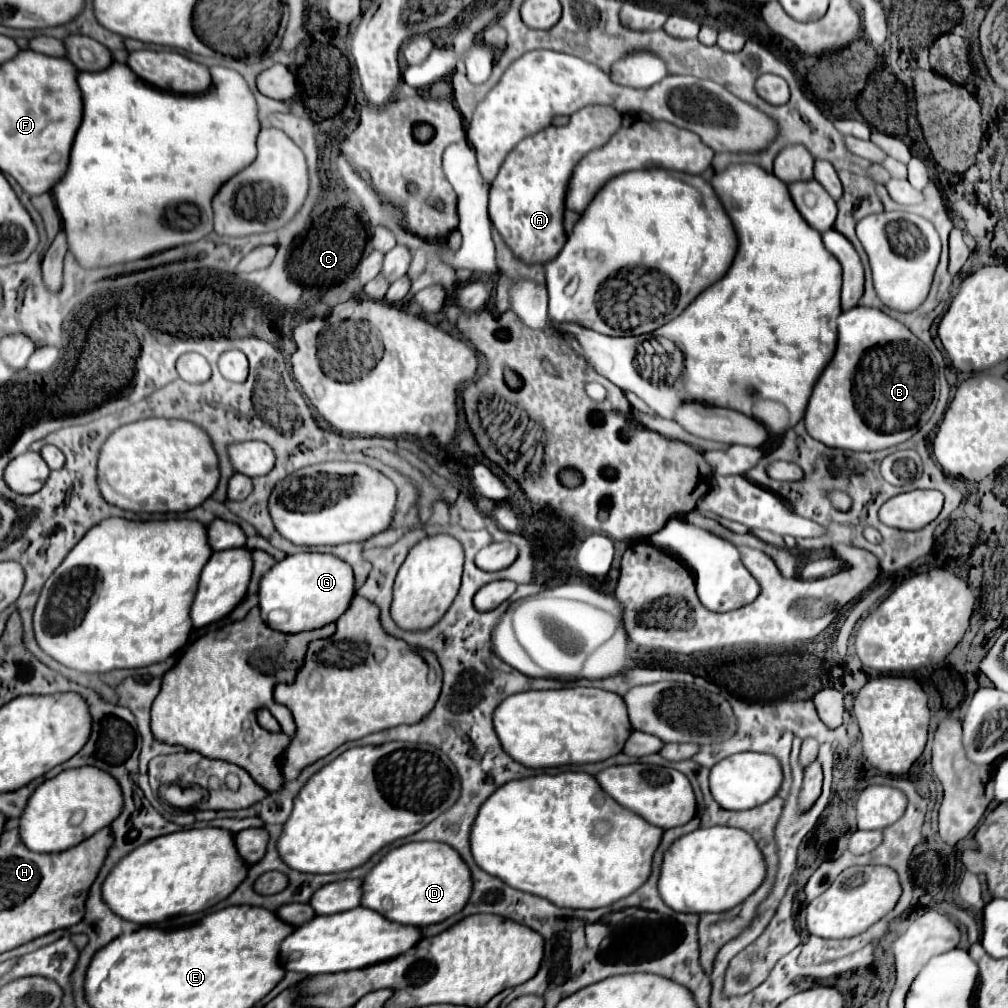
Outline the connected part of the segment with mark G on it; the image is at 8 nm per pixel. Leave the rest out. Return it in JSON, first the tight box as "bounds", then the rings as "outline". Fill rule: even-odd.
{"bounds":[259,553,355,633],"outline":[[[297,553],[275,563],[259,583],[259,607],[263,621],[281,633],[301,633],[335,623],[355,595],[353,569],[327,553]]]}

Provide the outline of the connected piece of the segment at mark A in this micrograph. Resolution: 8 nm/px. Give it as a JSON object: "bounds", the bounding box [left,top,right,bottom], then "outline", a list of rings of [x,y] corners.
{"bounds":[489,105,621,265],"outline":[[[589,105],[571,115],[565,127],[547,127],[533,137],[523,139],[501,165],[489,191],[489,217],[505,245],[527,265],[547,263],[559,255],[567,241],[563,229],[565,193],[573,167],[621,127],[621,113],[609,105]]]}

